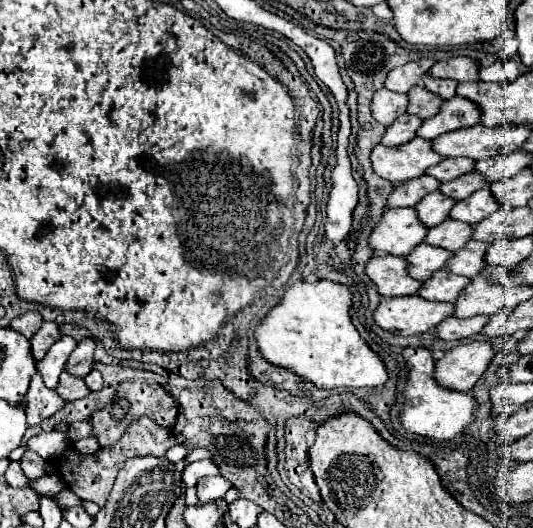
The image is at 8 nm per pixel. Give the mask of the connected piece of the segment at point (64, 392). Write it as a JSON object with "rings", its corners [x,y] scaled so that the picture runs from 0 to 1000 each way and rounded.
{"rings":[[[118,705],[111,712],[111,731],[103,735],[103,742],[122,758],[122,761],[137,761],[144,754],[159,754],[167,746],[167,735],[159,731],[156,716],[141,716],[126,705]]]}

